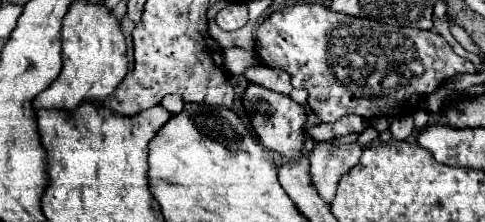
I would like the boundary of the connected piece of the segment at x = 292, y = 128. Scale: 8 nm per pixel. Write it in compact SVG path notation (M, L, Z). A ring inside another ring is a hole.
M248 85L246 95L244 95L244 107L250 115L250 121L252 121L256 135L262 139L262 145L266 149L278 153L286 161L302 157L304 127L306 127L306 111L302 105L294 103L288 95L274 93L270 89L260 87L260 85Z

